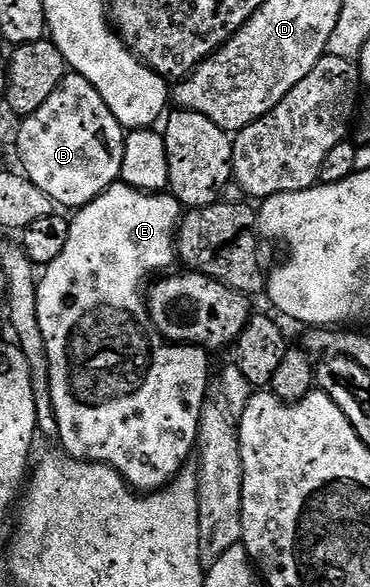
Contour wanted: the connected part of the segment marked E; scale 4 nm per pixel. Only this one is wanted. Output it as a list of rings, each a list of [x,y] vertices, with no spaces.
[[[118,183],[112,185],[103,195],[99,195],[91,203],[72,214],[69,226],[71,235],[67,235],[67,244],[63,247],[63,255],[55,259],[55,263],[44,266],[37,282],[39,295],[39,331],[43,331],[43,343],[47,347],[47,363],[49,364],[49,382],[51,383],[51,403],[57,416],[57,437],[61,441],[60,448],[76,461],[98,461],[111,466],[131,488],[138,491],[156,491],[164,489],[182,469],[186,468],[189,456],[194,456],[197,443],[197,432],[201,429],[201,410],[207,404],[205,392],[209,389],[209,357],[204,348],[195,345],[167,343],[165,338],[151,331],[149,306],[147,304],[146,285],[154,275],[164,274],[174,268],[177,255],[177,227],[181,223],[183,206],[172,192],[144,193],[135,187]]]

